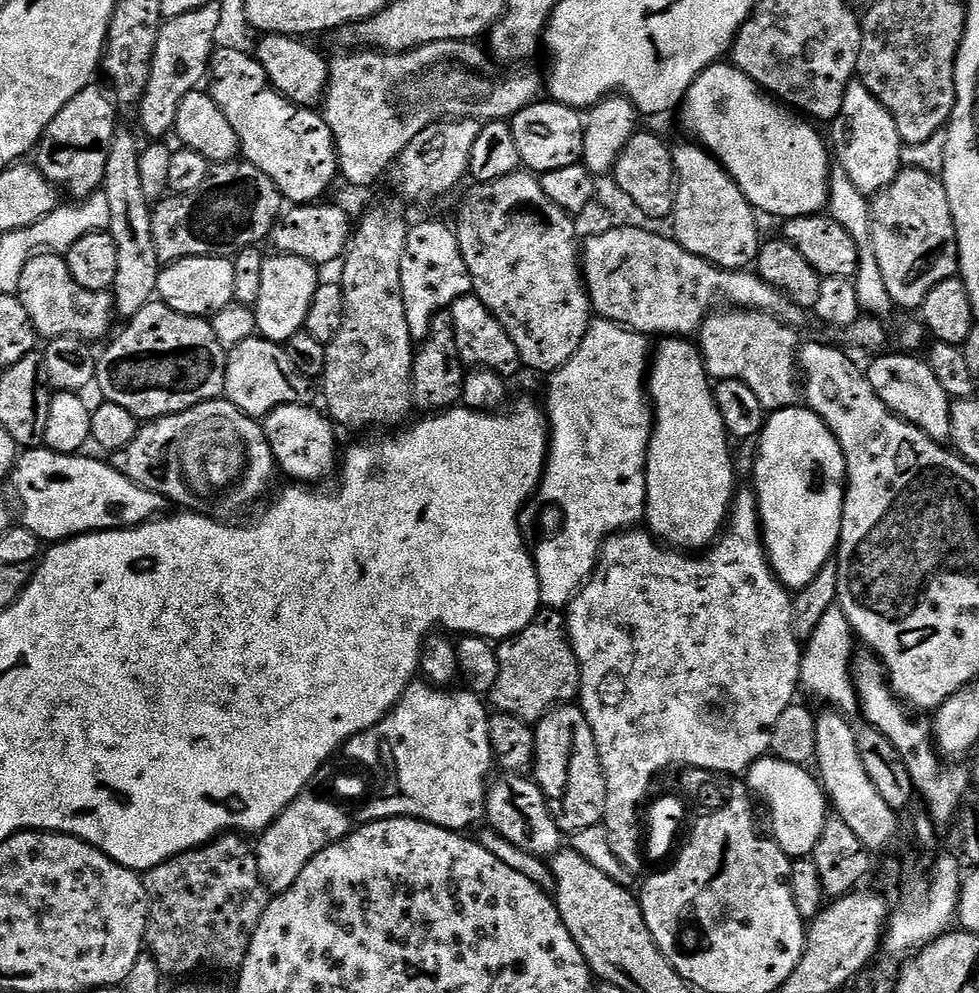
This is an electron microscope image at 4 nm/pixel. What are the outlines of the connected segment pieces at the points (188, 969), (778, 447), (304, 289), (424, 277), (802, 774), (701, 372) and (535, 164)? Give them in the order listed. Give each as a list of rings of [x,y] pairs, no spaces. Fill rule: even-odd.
[[[221,834],[215,840],[210,840],[206,844],[201,844],[199,848],[192,848],[188,852],[170,858],[158,866],[154,866],[149,872],[143,873],[144,889],[148,892],[150,901],[150,923],[148,925],[148,935],[146,937],[147,947],[151,955],[156,957],[157,966],[165,977],[188,976],[191,972],[200,972],[205,968],[208,972],[232,972],[235,973],[244,964],[246,954],[250,950],[250,942],[254,938],[254,930],[258,930],[258,922],[266,910],[270,899],[269,889],[258,874],[258,862],[253,845],[247,844],[245,837],[240,834]]]
[[[793,406],[771,413],[764,421],[764,431],[760,433],[758,443],[755,503],[758,505],[758,524],[762,529],[766,555],[780,583],[789,590],[799,590],[805,588],[819,574],[822,566],[833,559],[840,543],[846,487],[844,455],[835,434],[807,406]]]
[[[272,254],[262,266],[262,282],[257,302],[254,305],[254,328],[265,340],[287,345],[291,336],[296,336],[307,325],[310,302],[322,280],[310,280],[310,274],[318,271],[317,265],[306,258]]]
[[[440,220],[413,223],[408,229],[406,250],[402,254],[402,286],[405,301],[428,300],[429,313],[447,309],[455,300],[472,292],[472,279],[466,270],[458,238],[451,227]]]
[[[767,759],[756,761],[754,773],[760,779],[760,792],[768,803],[769,814],[772,815],[771,835],[789,858],[811,857],[824,829],[828,810],[830,812],[825,789],[820,789],[819,782],[807,772],[807,767],[791,764],[789,760]]]
[[[684,338],[661,339],[660,349],[657,352],[655,349],[650,364],[650,400],[654,405],[654,427],[646,462],[646,520],[648,516],[649,526],[662,539],[669,540],[672,543],[669,545],[680,550],[704,550],[721,535],[729,519],[733,507],[732,491],[736,488],[736,472],[732,469],[732,452],[728,449],[730,437],[716,405],[713,381],[699,347],[695,343],[688,343],[692,342]]]
[[[544,103],[529,104],[510,120],[521,165],[533,174],[562,170],[562,166],[574,166],[584,159],[585,117],[577,109],[565,104]]]

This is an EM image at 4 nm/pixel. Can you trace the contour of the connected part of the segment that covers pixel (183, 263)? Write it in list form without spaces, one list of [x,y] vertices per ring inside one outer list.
[[[195,256],[175,260],[159,269],[154,287],[159,299],[178,314],[211,317],[235,301],[234,264],[222,256]]]

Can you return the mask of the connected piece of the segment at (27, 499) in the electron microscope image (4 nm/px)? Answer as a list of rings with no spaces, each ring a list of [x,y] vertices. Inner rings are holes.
[[[32,446],[27,450],[19,453],[16,461],[15,468],[10,473],[10,484],[16,487],[16,496],[20,499],[20,516],[22,519],[23,527],[28,528],[32,533],[37,536],[41,542],[63,542],[65,540],[71,540],[75,537],[85,535],[89,532],[111,532],[117,528],[135,528],[137,524],[147,524],[153,518],[159,517],[166,506],[166,500],[164,497],[159,496],[156,492],[146,490],[142,486],[138,486],[132,481],[129,476],[124,472],[120,472],[117,468],[112,467],[111,463],[105,462],[104,464],[100,460],[91,460],[88,456],[67,456],[64,452],[56,452],[51,447],[45,446]]]

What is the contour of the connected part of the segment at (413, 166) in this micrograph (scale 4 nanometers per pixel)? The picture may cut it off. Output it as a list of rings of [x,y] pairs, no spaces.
[[[453,118],[422,130],[422,134],[418,134],[418,138],[406,146],[394,168],[401,194],[412,200],[419,196],[440,196],[450,191],[460,179],[465,179],[468,176],[470,150],[474,150],[481,127],[479,120]]]

